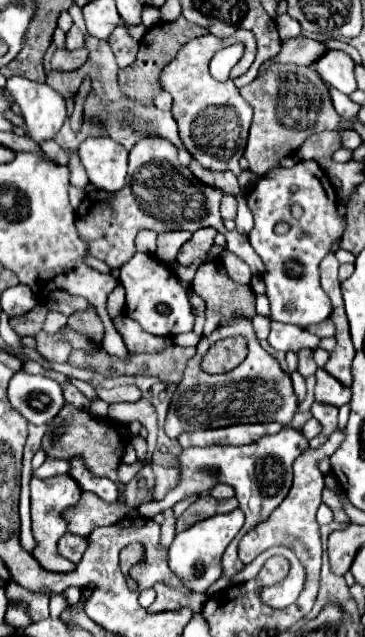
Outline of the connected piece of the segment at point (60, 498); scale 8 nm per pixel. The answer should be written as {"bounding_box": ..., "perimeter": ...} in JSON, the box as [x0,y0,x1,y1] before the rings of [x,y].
{"bounding_box":[30,474,82,572],"perimeter":[[[62,474],[62,476],[52,476],[52,478],[32,478],[30,492],[32,492],[32,532],[34,532],[34,538],[38,542],[32,556],[48,572],[72,572],[72,570],[76,570],[74,562],[64,560],[58,554],[56,544],[58,544],[60,536],[66,532],[66,524],[64,524],[64,520],[60,520],[60,512],[64,512],[64,508],[72,508],[72,504],[76,504],[80,500],[80,496],[82,496],[80,486],[76,484],[76,480]]]}

